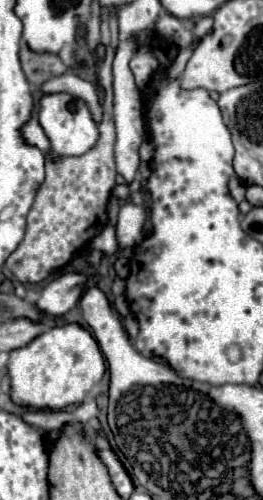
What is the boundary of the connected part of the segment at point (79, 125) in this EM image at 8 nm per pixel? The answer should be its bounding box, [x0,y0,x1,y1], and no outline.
[39,94,99,156]

